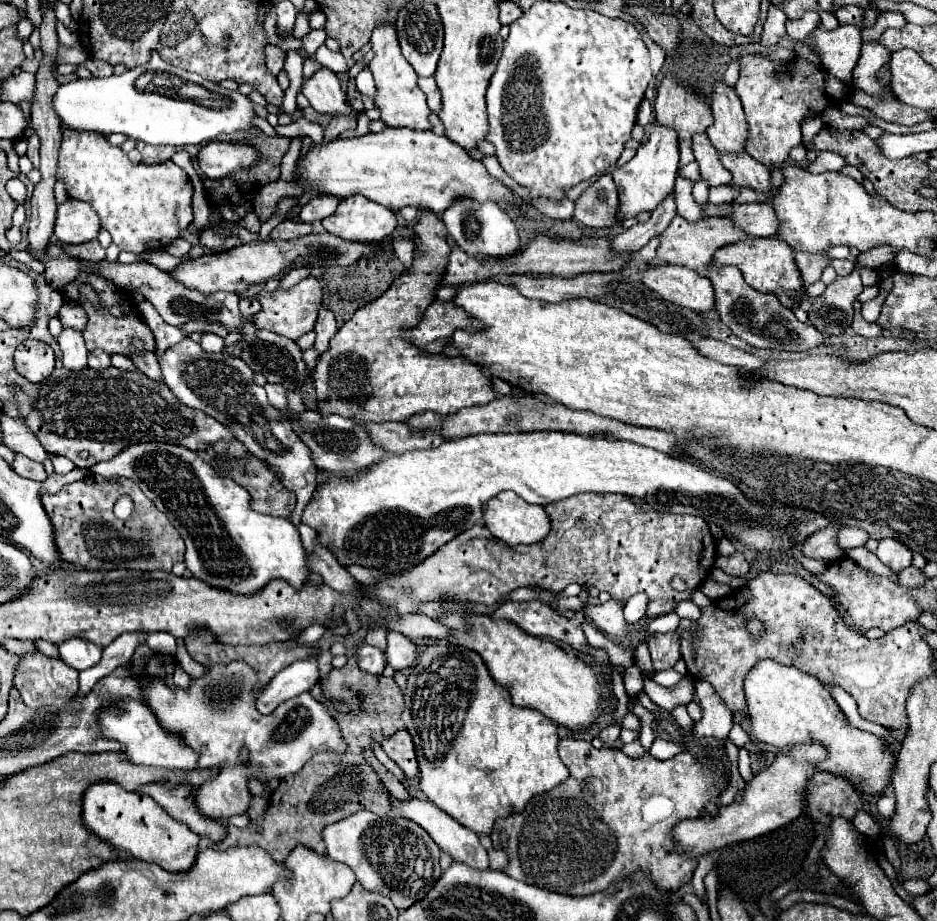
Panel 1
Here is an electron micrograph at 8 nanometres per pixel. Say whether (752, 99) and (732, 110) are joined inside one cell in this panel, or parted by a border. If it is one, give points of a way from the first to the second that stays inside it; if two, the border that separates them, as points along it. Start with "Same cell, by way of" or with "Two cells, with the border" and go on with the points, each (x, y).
Two cells, with the border (735, 89), (736, 94), (738, 94), (742, 101), (749, 126), (746, 153)

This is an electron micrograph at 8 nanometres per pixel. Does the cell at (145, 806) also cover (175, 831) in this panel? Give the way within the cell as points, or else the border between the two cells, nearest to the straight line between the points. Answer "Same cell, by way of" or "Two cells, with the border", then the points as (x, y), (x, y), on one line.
Same cell, by way of (160, 821)

